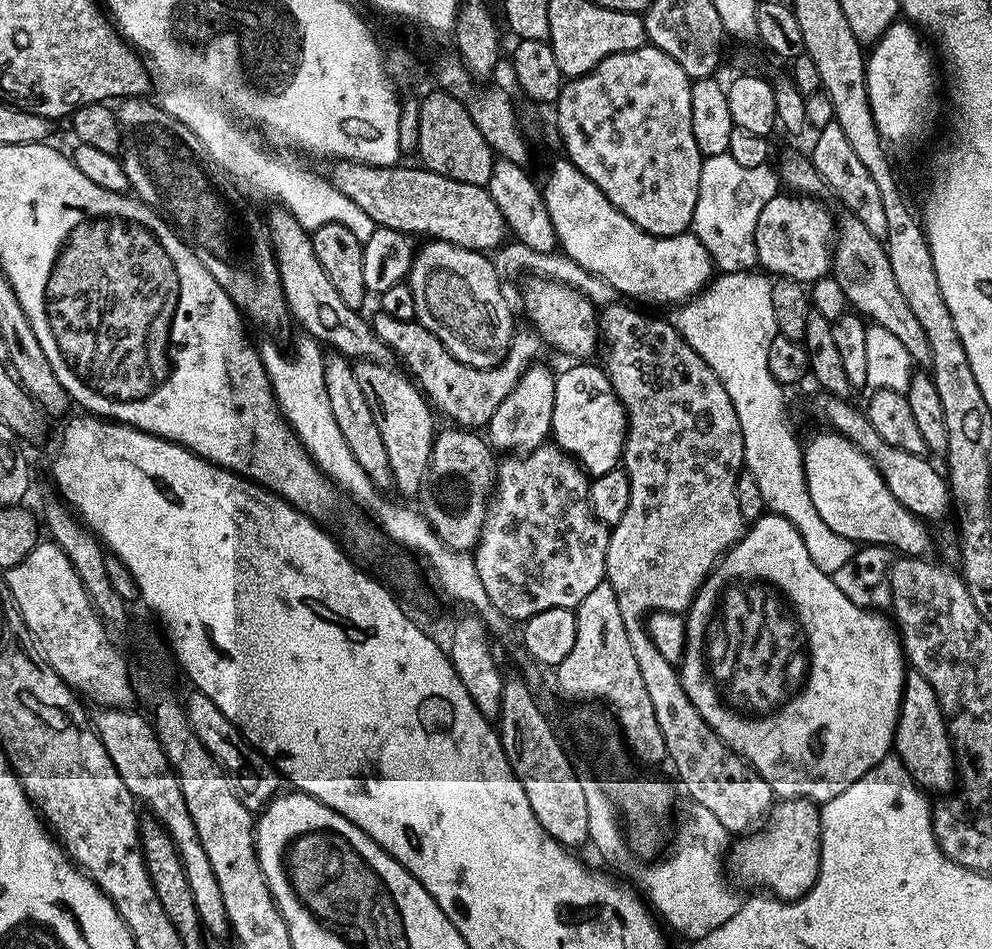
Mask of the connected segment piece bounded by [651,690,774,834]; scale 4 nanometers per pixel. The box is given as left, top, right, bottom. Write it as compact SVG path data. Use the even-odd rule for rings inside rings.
M684 690L680 692L680 704L672 704L668 712L664 712L664 708L660 708L660 704L655 702L652 702L651 706L654 707L656 722L662 730L664 744L670 744L666 750L672 750L678 762L675 775L681 787L684 786L690 794L689 799L714 813L731 834L747 834L759 829L771 813L774 800L766 796L765 785L760 778L740 777L732 771L742 766L742 760L729 748L708 748L706 740L710 738L710 732L687 700Z

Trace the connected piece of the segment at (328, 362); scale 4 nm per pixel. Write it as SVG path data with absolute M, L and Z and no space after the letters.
M332 354L324 361L324 389L330 398L330 411L334 413L334 422L338 422L338 430L342 432L342 438L346 440L346 446L350 448L360 468L368 474L369 481L373 485L389 483L392 480L392 470L390 468L390 458L386 456L386 445L382 442L382 434L378 434L378 422L374 405L366 391L365 385L355 374L353 367L350 368L349 361L345 357Z

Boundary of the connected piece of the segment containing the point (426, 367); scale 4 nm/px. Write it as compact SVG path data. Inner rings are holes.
M383 314L377 315L378 318L371 319L371 329L374 336L381 345L385 344L392 352L400 355L399 363L406 369L407 375L418 385L421 392L428 397L433 409L439 410L446 417L453 421L458 416L464 416L464 408L456 408L456 404L464 404L464 388L472 390L478 400L476 404L476 420L468 420L468 428L476 430L485 427L490 423L492 415L504 403L506 397L512 393L515 384L522 378L525 371L533 366L537 359L536 351L540 348L540 340L532 332L517 331L512 337L512 345L509 346L505 356L490 368L466 367L464 363L458 363L447 347L431 332L428 328L416 324L415 319L395 320L392 316ZM408 367L408 368L407 368ZM452 400L452 404L448 404Z

